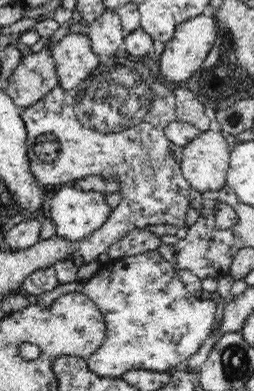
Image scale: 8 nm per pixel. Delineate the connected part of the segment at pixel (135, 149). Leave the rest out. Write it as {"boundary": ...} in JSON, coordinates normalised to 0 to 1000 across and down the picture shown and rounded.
{"boundary":[[[496,133],[437,146],[417,164],[390,164],[382,179],[331,210],[260,233],[236,217],[154,261],[110,279],[87,279],[83,304],[102,322],[102,399],[114,409],[118,445],[150,471],[283,471],[291,463],[358,445],[449,453],[472,471],[488,506],[445,537],[441,550],[402,583],[311,614],[315,660],[335,675],[390,668],[386,657],[500,593],[531,583],[693,573],[717,581],[752,522],[752,471],[717,440],[720,379],[661,361],[650,330],[669,312],[697,309],[697,269],[677,230],[622,212],[606,189],[547,151]]]}

